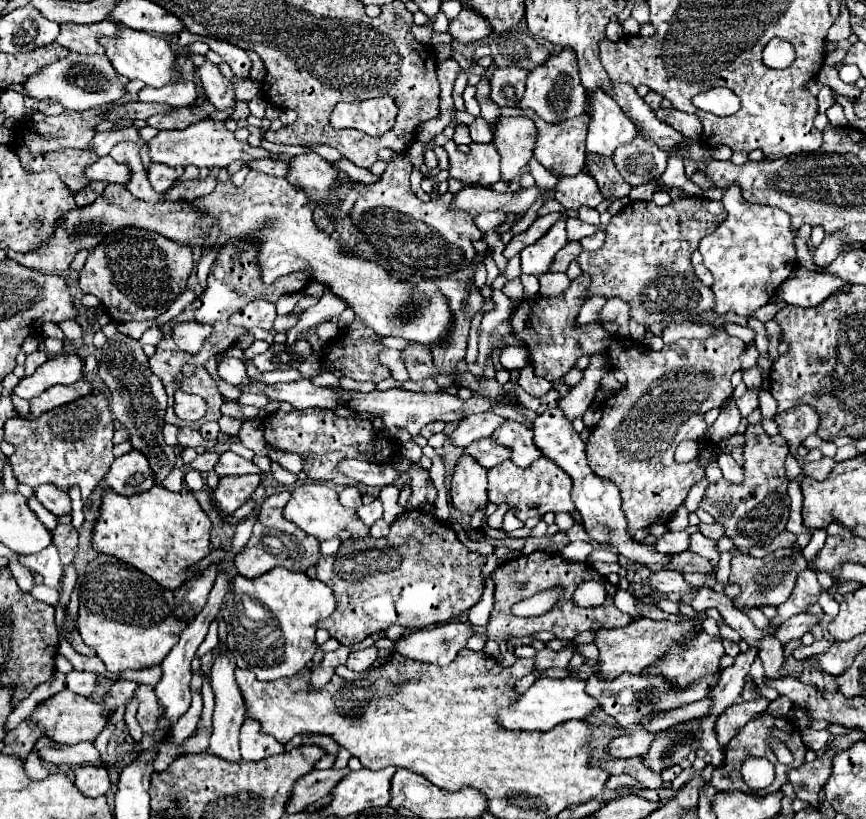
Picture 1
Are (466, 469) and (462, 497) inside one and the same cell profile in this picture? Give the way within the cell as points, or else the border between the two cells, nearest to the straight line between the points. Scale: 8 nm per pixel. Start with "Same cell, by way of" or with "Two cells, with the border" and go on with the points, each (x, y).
Same cell, by way of (470, 482)

